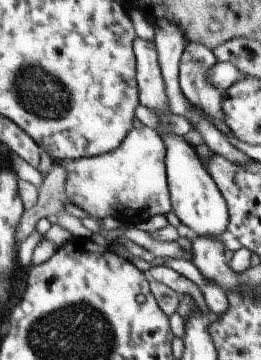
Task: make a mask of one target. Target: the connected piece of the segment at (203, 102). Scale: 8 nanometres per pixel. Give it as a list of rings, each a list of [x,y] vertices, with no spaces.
[[[192,42],[190,47],[186,48],[179,60],[177,68],[177,83],[180,92],[185,96],[188,102],[198,107],[204,114],[222,121],[222,113],[220,108],[221,92],[212,88],[206,80],[206,71],[216,62],[213,52],[203,44]]]

